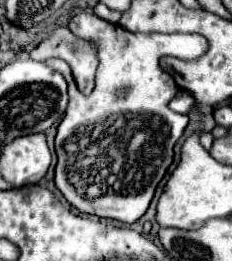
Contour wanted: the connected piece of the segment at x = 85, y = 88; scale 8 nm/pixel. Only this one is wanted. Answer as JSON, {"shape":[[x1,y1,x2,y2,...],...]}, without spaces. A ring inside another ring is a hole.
{"shape":[[57,26,37,48,31,50,29,56,39,62,45,62,47,58,63,58,71,66,81,94,91,94,98,66,97,50,92,43,77,38,67,26]]}

